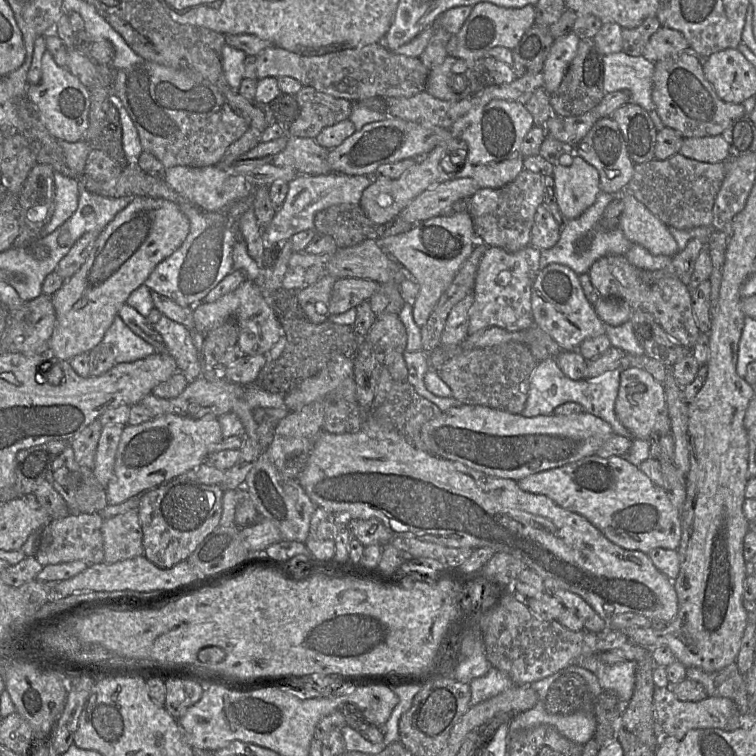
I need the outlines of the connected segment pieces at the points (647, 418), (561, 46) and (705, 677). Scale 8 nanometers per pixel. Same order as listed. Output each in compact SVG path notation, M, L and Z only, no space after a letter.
M628 367L621 372L615 414L633 439L649 440L652 436L671 433L663 384L656 381L644 368Z
M571 32L555 39L542 70L544 88L549 95L560 86L564 75L576 55L580 38Z
M731 663L725 668L716 672L705 672L696 667L686 668L686 678L700 683L708 697L724 697L733 700L741 688L745 687L745 675L741 674L736 663Z

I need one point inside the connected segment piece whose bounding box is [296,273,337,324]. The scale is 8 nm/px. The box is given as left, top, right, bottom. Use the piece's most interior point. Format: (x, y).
(313, 300)

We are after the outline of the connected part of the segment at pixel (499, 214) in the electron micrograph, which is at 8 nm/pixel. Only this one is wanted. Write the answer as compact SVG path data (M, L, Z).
M523 169L512 181L499 188L479 188L469 199L467 212L473 221L476 238L488 247L499 247L508 252L517 252L531 244L531 229L535 213L543 204L543 176Z

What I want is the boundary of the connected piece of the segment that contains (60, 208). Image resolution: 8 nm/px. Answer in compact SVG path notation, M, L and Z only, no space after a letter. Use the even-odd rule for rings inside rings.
M54 170L54 211L40 238L52 233L66 222L78 206L78 181Z

